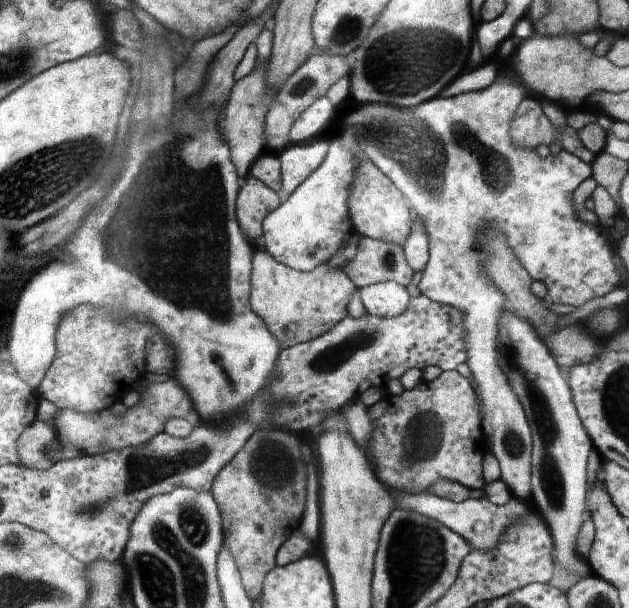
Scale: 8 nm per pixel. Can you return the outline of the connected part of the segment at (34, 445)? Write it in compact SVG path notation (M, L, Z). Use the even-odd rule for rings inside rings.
M35 421L18 442L22 464L30 469L52 469L56 464L48 456L46 446L57 436L58 431L45 424L45 421Z

